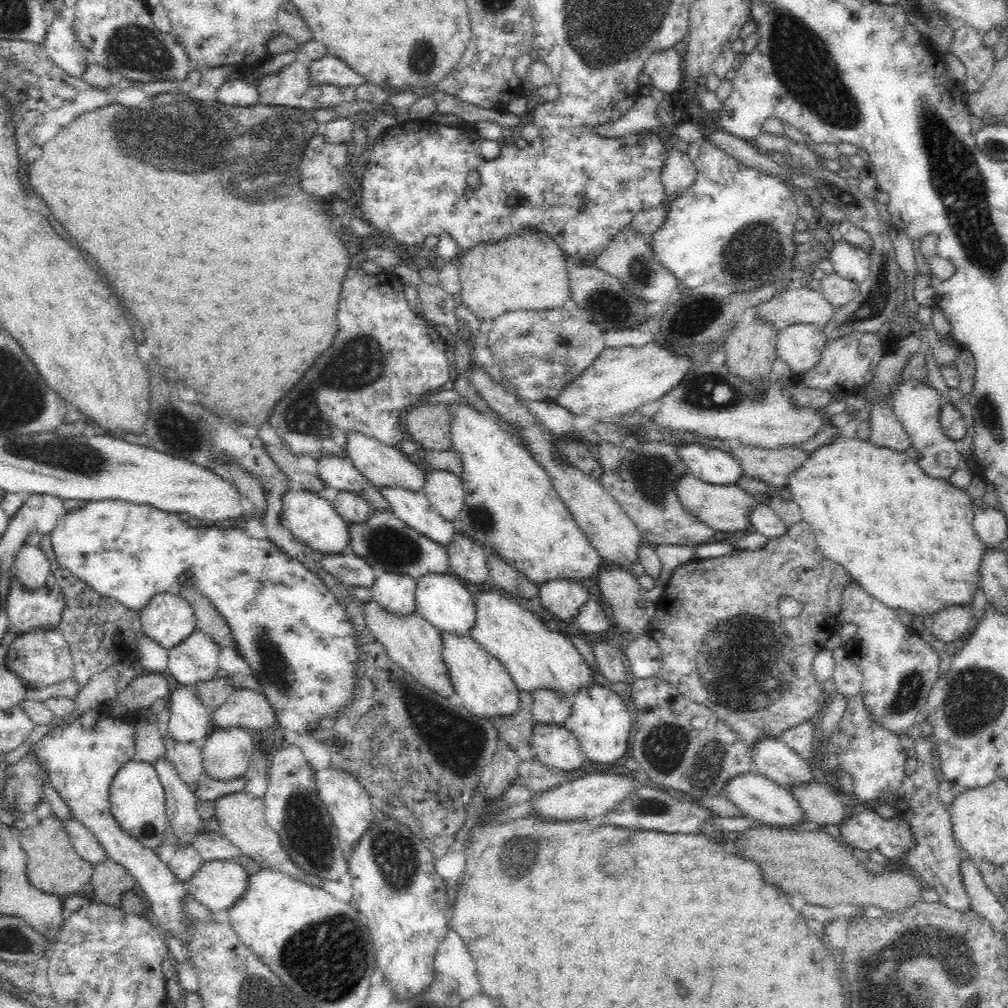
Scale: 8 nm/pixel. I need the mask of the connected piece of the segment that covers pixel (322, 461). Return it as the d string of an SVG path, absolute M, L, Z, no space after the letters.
M324 454L320 457L316 459L318 461L318 475L316 476L324 482L324 486L352 492L362 491L373 508L389 508L388 501L382 497L378 487L356 470L347 456Z

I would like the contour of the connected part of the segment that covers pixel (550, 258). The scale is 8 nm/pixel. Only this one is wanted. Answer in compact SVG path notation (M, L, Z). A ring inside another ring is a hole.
M524 231L495 243L482 243L471 249L463 250L457 258L457 267L460 277L460 305L470 310L477 319L484 320L485 328L489 326L491 320L505 312L520 309L541 311L560 308L571 298L566 257L550 235L540 234L540 232Z

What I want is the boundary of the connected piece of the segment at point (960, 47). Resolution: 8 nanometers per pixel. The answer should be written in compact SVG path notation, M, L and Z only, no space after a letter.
M965 23L955 26L949 53L958 57L966 67L967 78L964 92L979 91L981 86L992 76L996 64L996 46L984 43L984 32Z

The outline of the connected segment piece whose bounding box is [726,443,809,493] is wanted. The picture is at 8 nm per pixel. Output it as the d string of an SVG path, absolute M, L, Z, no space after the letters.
M734 443L734 446L729 444L726 451L739 462L743 476L764 482L770 493L777 493L784 488L787 485L787 477L790 475L790 472L794 472L794 470L802 467L802 464L805 464L805 461L809 458L808 452L804 449L799 450L796 447L768 449Z

